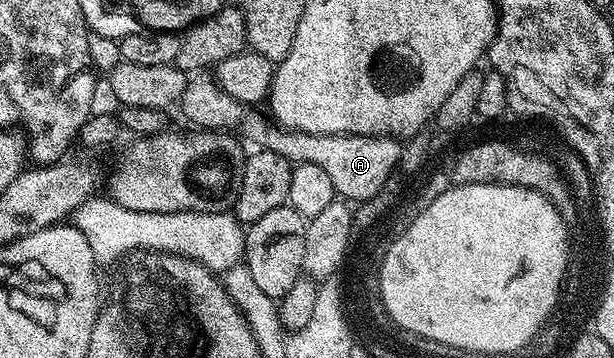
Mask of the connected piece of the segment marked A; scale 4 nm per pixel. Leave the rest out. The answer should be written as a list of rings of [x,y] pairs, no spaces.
[[[253,111],[245,129],[254,141],[254,146],[275,151],[283,159],[296,164],[315,163],[323,167],[335,187],[337,197],[346,202],[368,203],[374,195],[386,188],[389,176],[397,164],[402,164],[402,142],[396,137],[368,137],[354,133],[298,133],[295,129],[284,130],[278,127],[264,112]]]

